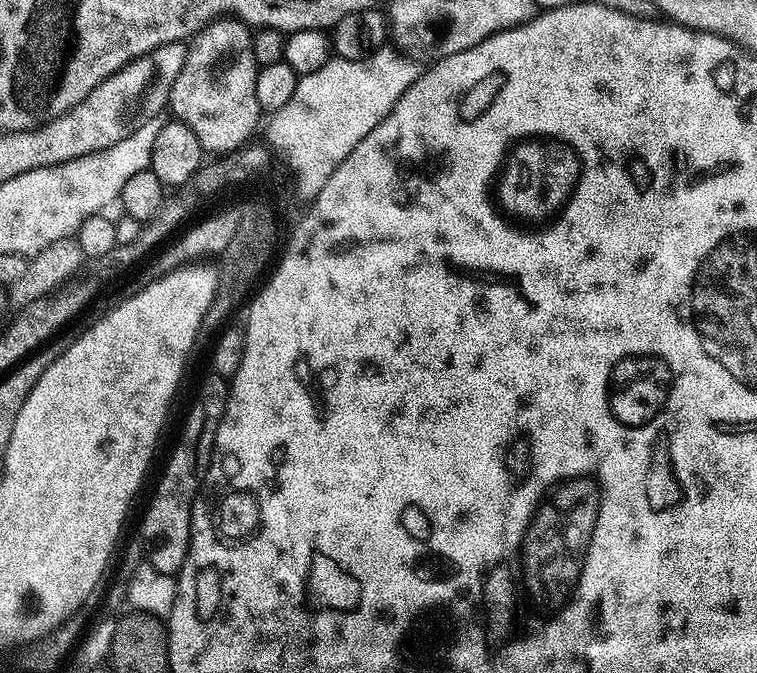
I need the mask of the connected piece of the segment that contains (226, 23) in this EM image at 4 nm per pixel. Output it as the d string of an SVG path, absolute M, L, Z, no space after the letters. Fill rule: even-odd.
M221 18L196 33L190 41L188 57L182 66L178 79L174 81L174 90L170 90L170 112L175 119L182 121L190 130L194 130L194 138L204 147L208 154L225 154L243 148L253 139L256 123L262 119L258 106L258 93L254 90L258 65L252 54L252 32L247 24L239 20Z

